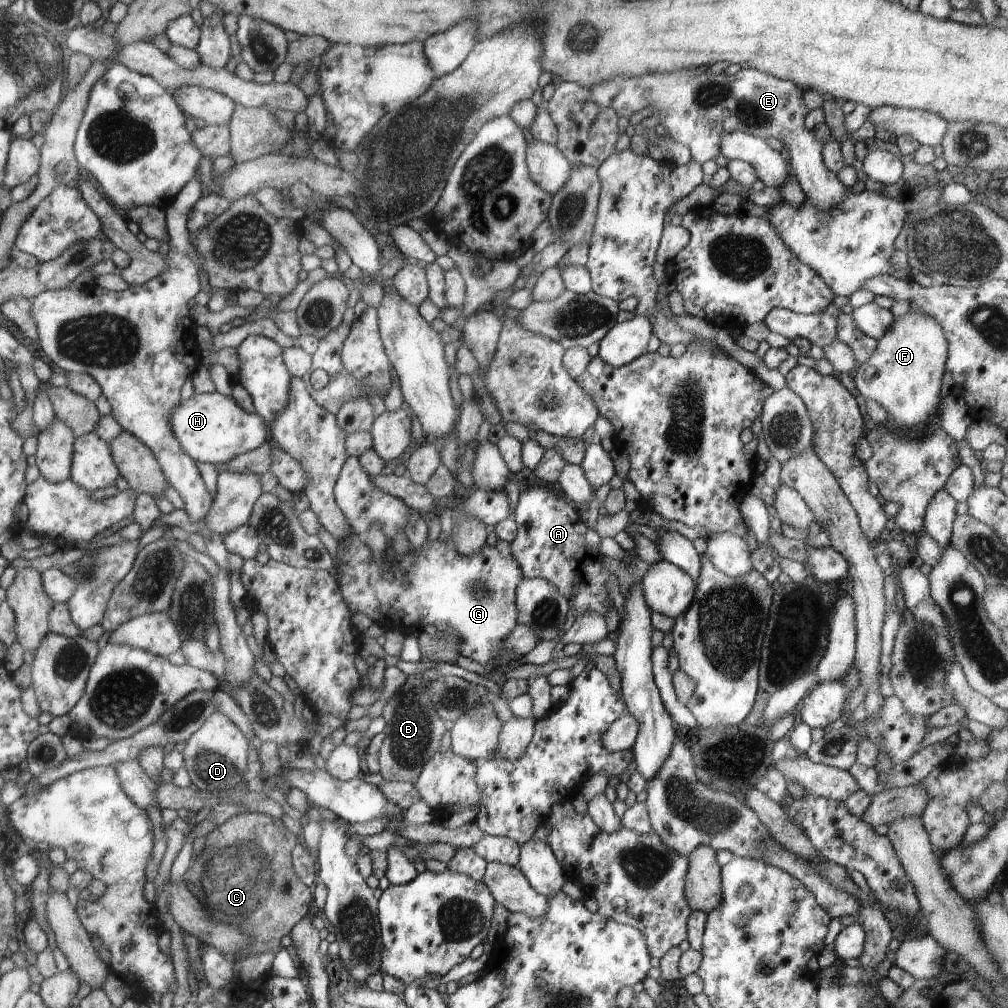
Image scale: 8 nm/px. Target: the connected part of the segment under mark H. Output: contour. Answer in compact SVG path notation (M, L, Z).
M218 391L202 394L195 392L173 412L171 425L190 458L198 462L211 462L216 466L224 465L271 440L270 426L261 415L247 412L232 397Z

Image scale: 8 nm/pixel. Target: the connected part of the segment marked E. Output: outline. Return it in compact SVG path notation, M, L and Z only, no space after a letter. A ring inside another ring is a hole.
M693 68L680 69L671 73L646 73L637 77L616 77L609 81L594 85L591 90L591 99L600 106L610 107L615 113L630 118L635 112L652 106L653 113L660 112L660 123L669 132L669 136L677 142L686 144L691 150L691 158L701 165L707 160L715 159L720 155L720 145L724 134L732 131L744 131L745 133L762 137L778 138L786 144L786 152L790 156L789 162L791 170L795 174L795 179L803 188L804 194L822 210L830 210L852 191L837 178L837 173L830 172L823 163L823 143L821 143L814 133L810 132L804 125L807 115L807 108L804 105L804 91L798 85L790 81L783 81L779 78L761 73L756 69L740 69L734 75L718 75L709 71L693 72Z

